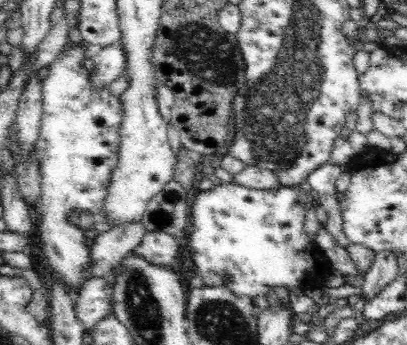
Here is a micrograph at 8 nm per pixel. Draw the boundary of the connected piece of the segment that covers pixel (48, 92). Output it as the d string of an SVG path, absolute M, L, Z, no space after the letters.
M67 42L56 58L48 65L49 73L42 81L42 109L39 139L36 143L36 154L41 172L41 209L42 222L39 225L39 239L43 243L43 253L53 272L56 281L68 291L68 295L77 296L81 285L89 280L85 269L91 263L90 245L85 242L85 230L69 222L69 213L88 211L96 219L102 218L103 199L112 183L112 174L119 163L119 143L121 143L121 121L123 121L123 102L121 96L111 94L107 86L93 88L91 71L83 65L83 59L89 59L94 50L86 49L85 42L74 47Z

